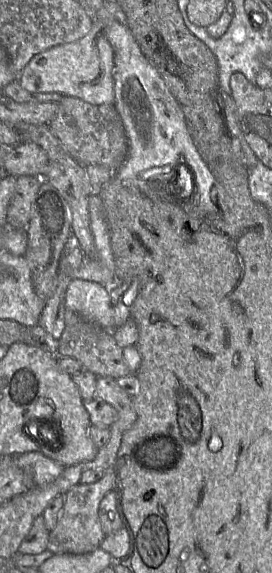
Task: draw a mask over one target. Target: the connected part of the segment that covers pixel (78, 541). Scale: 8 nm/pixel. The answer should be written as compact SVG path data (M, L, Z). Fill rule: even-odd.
M105 471L103 477L92 484L78 484L64 494L64 505L57 524L50 531L47 550L53 554L85 554L98 548L105 537L99 519L99 505L105 495L115 488L115 473Z

